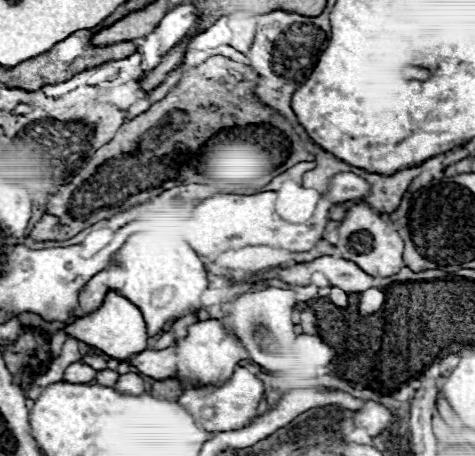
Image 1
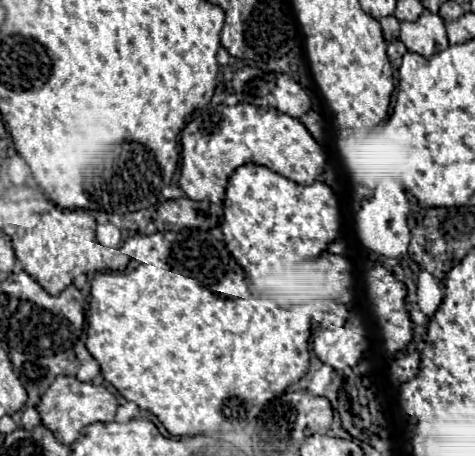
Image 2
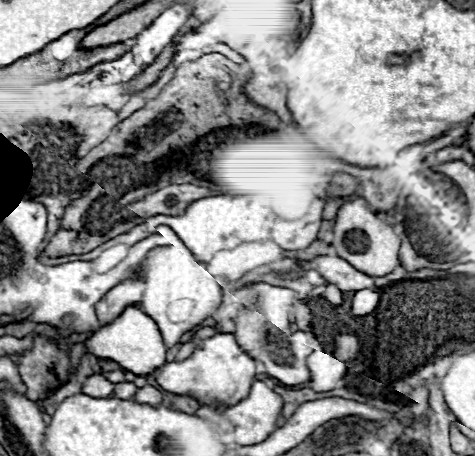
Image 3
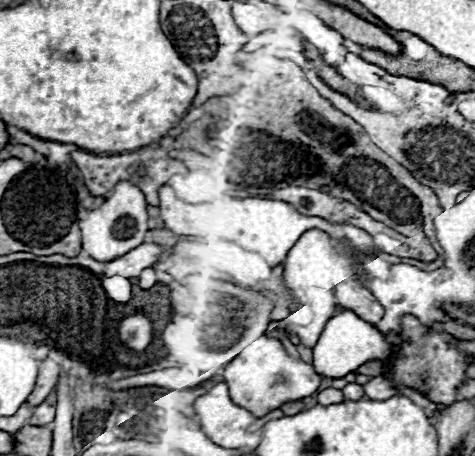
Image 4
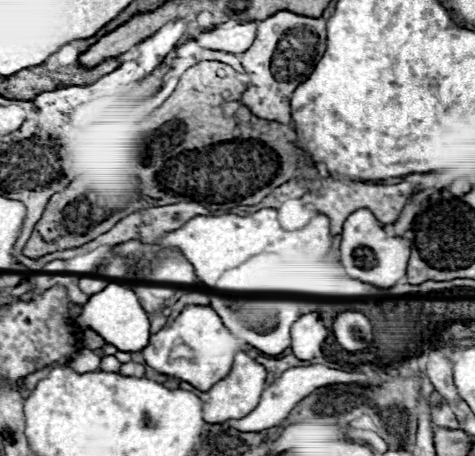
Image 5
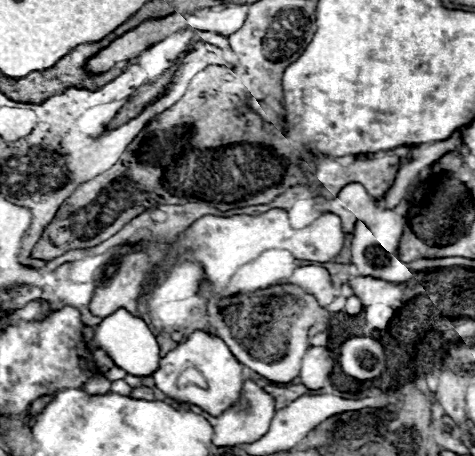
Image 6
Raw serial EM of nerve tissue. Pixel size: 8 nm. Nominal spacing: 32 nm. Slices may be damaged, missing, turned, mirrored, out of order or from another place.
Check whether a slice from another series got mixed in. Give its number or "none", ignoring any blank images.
2

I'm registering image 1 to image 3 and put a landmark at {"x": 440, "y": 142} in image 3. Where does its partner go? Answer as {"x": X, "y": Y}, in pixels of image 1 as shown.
{"x": 458, "y": 155}

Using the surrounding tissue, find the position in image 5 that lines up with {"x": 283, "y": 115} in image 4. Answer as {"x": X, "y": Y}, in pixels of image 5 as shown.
{"x": 200, "y": 125}

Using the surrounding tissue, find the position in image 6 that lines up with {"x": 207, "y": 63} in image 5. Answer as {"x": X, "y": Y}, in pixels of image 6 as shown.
{"x": 217, "y": 68}

